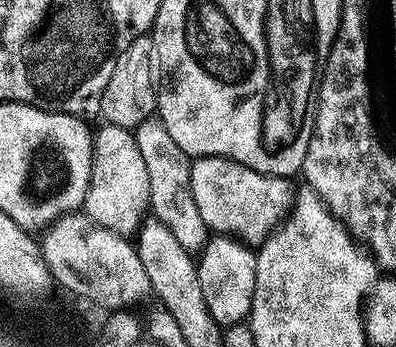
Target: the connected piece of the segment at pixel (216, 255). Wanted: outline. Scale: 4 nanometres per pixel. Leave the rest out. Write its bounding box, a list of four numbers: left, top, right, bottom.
[196,235,256,327]

